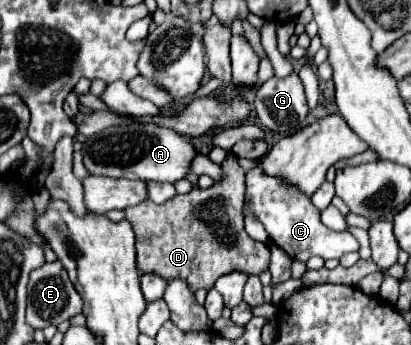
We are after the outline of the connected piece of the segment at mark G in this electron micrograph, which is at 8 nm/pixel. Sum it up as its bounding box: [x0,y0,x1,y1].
[255,74,309,136]

